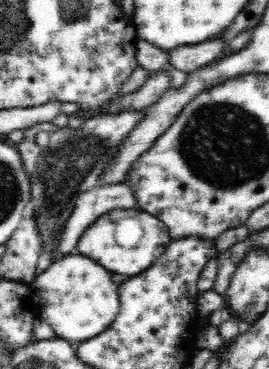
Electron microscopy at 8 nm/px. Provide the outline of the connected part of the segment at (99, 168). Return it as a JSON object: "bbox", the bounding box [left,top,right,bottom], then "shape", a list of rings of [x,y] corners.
{"bbox":[16,107,146,276],"shape":[[[146,107],[125,108],[115,113],[108,111],[85,115],[84,125],[77,130],[58,128],[50,122],[24,129],[23,139],[16,147],[32,181],[30,205],[43,238],[42,253],[34,269],[35,276],[40,276],[54,262],[53,238],[62,230],[78,195],[101,185],[104,170],[118,156],[118,150],[126,138],[141,126],[144,116]]]}

